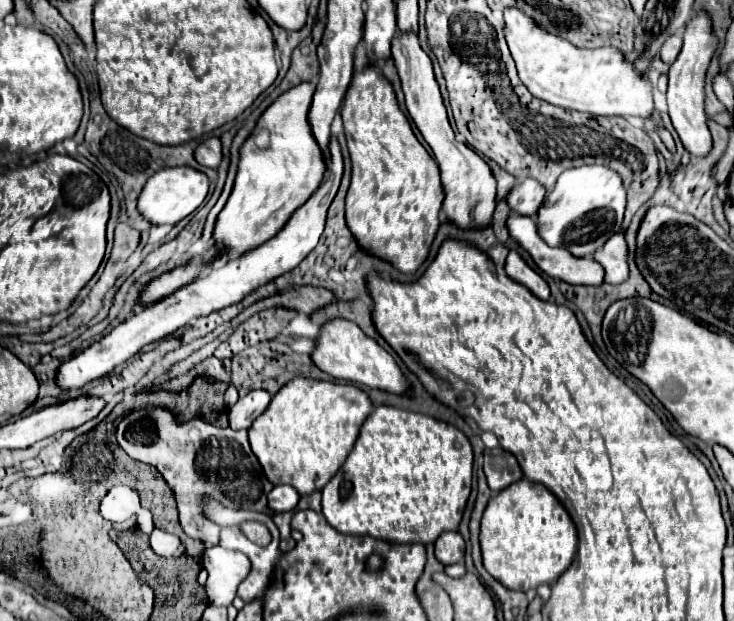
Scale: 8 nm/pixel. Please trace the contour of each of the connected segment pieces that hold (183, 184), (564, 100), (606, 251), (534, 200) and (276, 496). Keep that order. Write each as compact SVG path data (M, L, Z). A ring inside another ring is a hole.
M180 166L180 168L164 168L156 172L144 186L140 198L138 198L138 210L142 216L152 222L152 224L174 224L198 210L208 194L210 180L204 172L190 168L190 166ZM144 204L150 204L150 208L144 208Z
M506 8L504 10L504 22L506 22L506 42L512 52L512 58L518 68L518 76L522 84L540 100L546 100L560 108L572 108L596 116L640 116L640 118L652 118L654 114L654 100L652 100L652 82L650 78L642 76L632 62L626 60L626 56L616 50L614 46L604 48L576 48L568 40L558 35L550 34L544 30L534 18L530 18L520 8Z
M614 234L608 242L594 252L594 260L604 268L604 282L620 284L628 278L628 264L626 264L626 240L622 234Z
M526 178L510 188L510 192L506 194L506 204L518 214L536 216L536 210L544 200L544 192L546 190L542 184L532 178Z
M274 486L274 490L268 494L268 506L274 512L294 510L298 500L300 500L300 494L292 486Z

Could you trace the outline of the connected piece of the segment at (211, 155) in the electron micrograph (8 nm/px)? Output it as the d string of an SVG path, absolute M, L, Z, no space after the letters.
M210 136L208 140L204 140L204 142L196 148L194 158L196 158L202 166L206 166L206 168L218 168L220 160L222 160L222 142L220 142L220 138Z

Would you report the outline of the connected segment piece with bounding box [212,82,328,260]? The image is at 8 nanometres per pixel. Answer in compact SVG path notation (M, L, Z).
M302 82L284 94L280 94L258 118L256 130L268 130L270 142L266 148L258 148L254 136L250 136L240 148L240 164L232 194L218 214L212 240L216 246L224 246L224 258L246 254L256 246L274 238L292 218L294 210L304 206L308 198L322 186L328 164L322 146L312 134L308 122L308 110L316 86Z

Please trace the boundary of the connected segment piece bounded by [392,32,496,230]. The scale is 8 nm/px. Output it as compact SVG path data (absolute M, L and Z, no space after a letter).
M396 32L392 40L392 58L402 82L404 98L406 98L406 110L412 116L416 128L428 142L428 146L434 152L434 158L438 162L440 174L442 174L442 186L444 186L444 204L442 204L442 216L462 228L462 230L486 230L492 222L494 214L494 198L496 198L496 178L490 170L490 166L466 144L458 142L454 138L454 132L450 128L446 108L442 104L442 96L438 90L438 82L432 72L432 60L428 54L420 48L416 34L400 34Z

